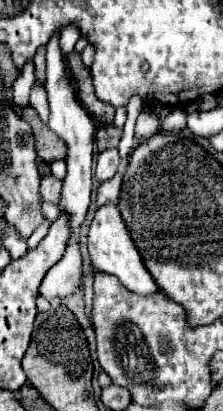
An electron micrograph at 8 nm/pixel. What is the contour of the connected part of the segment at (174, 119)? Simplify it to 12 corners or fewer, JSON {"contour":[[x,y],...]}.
{"contour":[[175,108],[158,131],[179,131],[185,127],[185,111]]}

